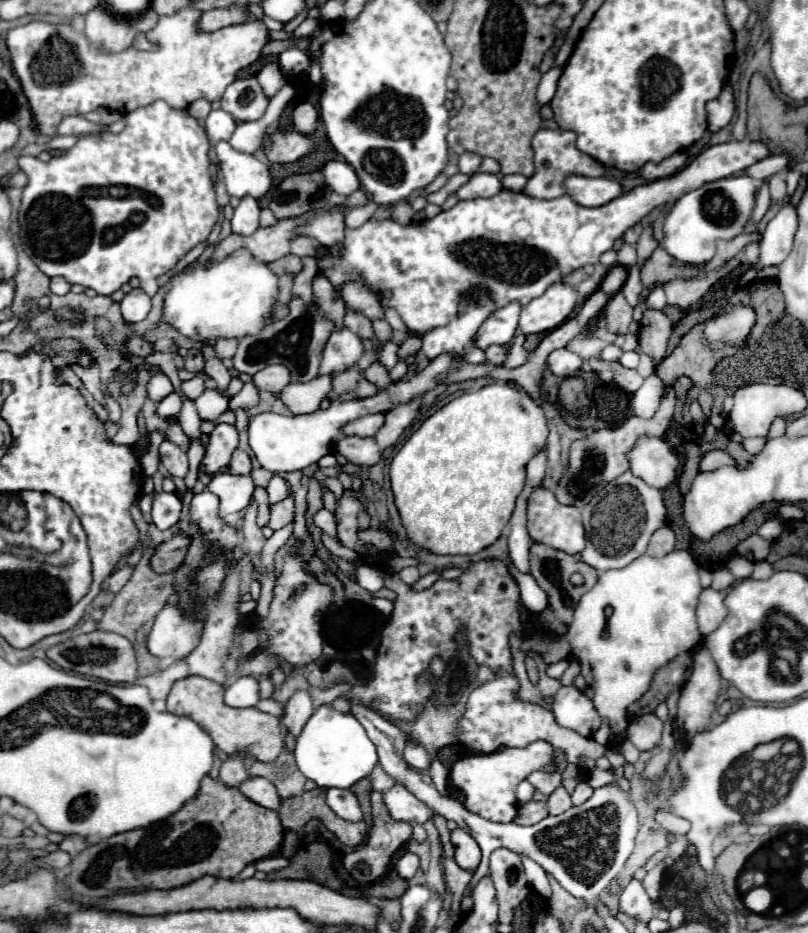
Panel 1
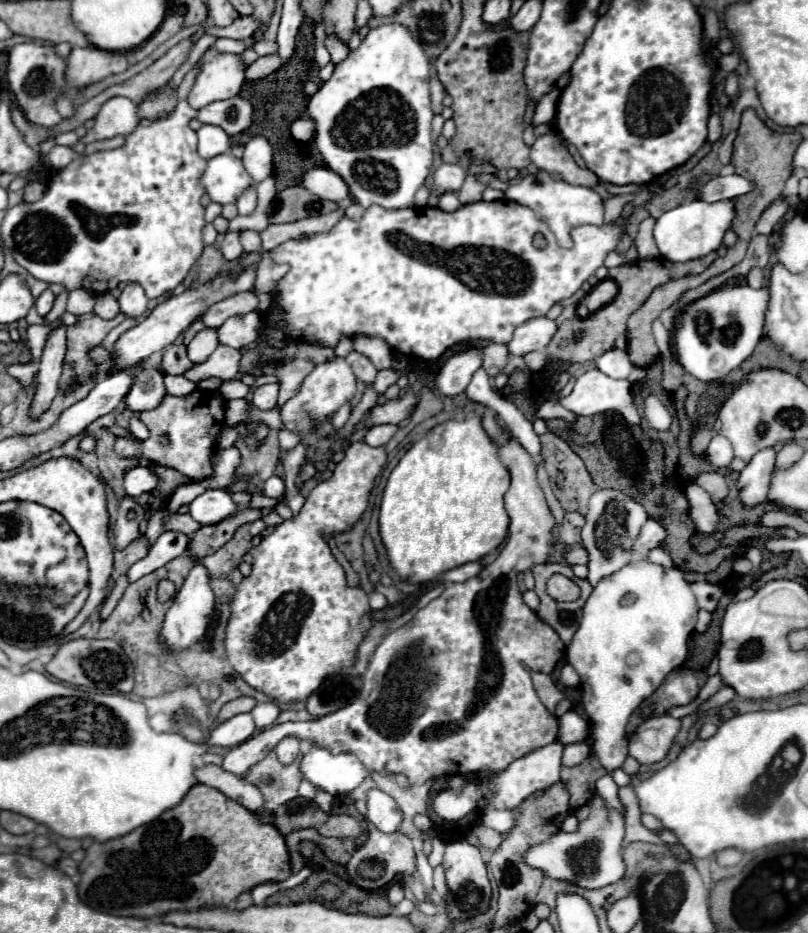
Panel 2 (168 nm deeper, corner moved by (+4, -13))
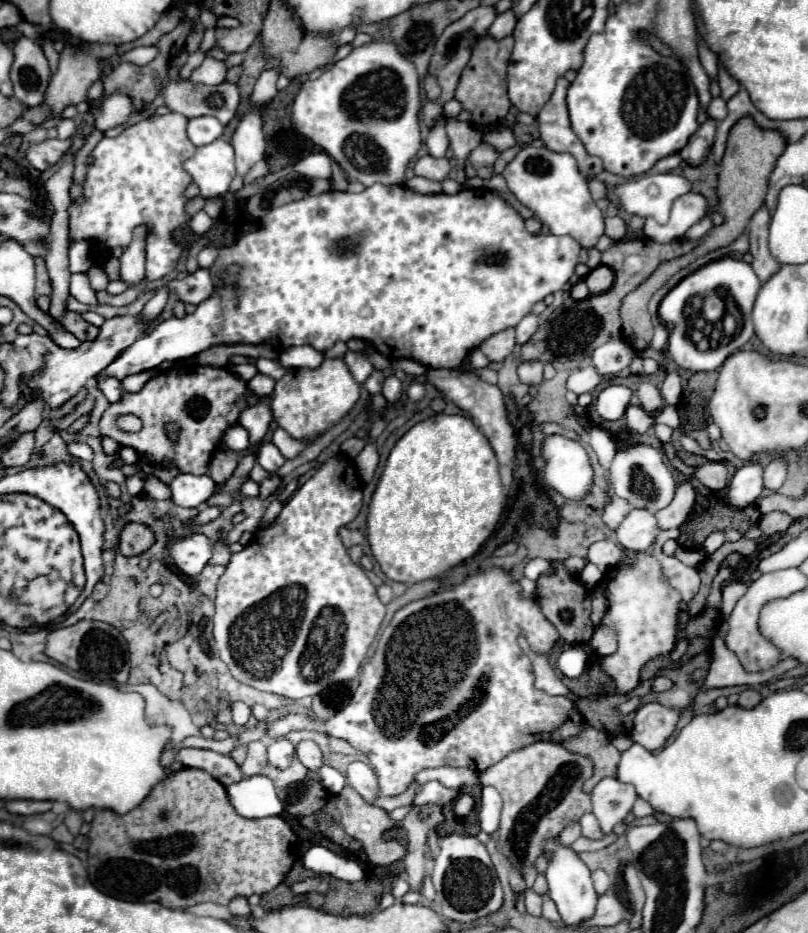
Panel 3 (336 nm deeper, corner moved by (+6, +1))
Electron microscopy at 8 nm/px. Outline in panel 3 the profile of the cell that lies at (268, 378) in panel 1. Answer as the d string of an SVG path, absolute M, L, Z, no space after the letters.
M256 374L256 376L248 382L248 388L250 388L254 394L258 394L260 398L264 398L264 396L270 396L270 394L272 394L274 384L276 384L274 378L264 376L264 374Z

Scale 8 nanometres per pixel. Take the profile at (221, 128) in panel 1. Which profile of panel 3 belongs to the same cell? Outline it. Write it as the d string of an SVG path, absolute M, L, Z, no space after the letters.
M198 116L188 122L188 138L194 146L206 146L222 136L224 126L214 116Z

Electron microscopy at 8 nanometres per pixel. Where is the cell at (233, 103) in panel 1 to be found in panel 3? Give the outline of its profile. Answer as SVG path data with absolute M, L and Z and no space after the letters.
M170 66L168 74L172 76L164 84L164 104L186 118L196 116L216 116L222 124L228 124L240 104L240 92L236 84L222 82L218 86L206 86L206 84L190 84L190 80L178 82L178 72Z

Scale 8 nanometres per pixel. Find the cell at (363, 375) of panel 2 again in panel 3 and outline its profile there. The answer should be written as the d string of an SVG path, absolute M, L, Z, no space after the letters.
M348 350L346 356L344 356L344 360L346 360L346 364L348 364L348 368L350 368L352 376L354 376L354 380L360 382L360 384L362 384L362 382L370 376L370 372L374 370L372 362L370 362L368 356L362 354L362 352L352 352L352 350Z

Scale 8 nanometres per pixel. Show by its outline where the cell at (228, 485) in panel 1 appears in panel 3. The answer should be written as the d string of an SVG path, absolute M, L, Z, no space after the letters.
M178 474L170 482L172 502L184 508L198 508L216 492L216 486L218 484L208 474L202 474L202 476Z

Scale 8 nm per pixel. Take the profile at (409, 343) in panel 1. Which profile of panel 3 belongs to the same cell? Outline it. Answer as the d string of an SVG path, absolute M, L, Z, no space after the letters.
M374 370L368 380L364 382L364 388L370 392L370 394L378 394L382 390L382 382L384 382L384 374L380 370Z

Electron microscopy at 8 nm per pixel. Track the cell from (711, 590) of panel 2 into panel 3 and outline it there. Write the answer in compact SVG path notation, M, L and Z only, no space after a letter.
M654 550L654 554L658 556L662 568L664 568L664 576L670 580L670 584L674 588L678 588L678 592L682 594L682 600L684 602L690 602L698 588L700 588L700 572L698 568L692 568L692 566L686 566L682 562L678 562L674 556L666 556L658 550Z

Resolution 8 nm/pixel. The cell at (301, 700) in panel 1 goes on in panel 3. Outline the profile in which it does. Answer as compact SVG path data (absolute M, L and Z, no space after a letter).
M286 738L274 740L268 746L268 760L276 768L286 768L292 762L292 758L294 758L294 744L290 740L286 740Z

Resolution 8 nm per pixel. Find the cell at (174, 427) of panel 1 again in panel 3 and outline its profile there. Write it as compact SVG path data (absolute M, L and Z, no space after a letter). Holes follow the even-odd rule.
M194 364L194 368L170 368L156 374L140 392L124 392L120 402L110 404L110 408L102 414L100 432L102 436L116 440L120 446L130 446L138 450L138 454L150 458L152 462L172 460L180 468L180 472L196 476L206 474L224 430L234 426L238 414L248 408L246 392L246 382L242 382L238 376L224 368L208 368L200 364ZM124 414L138 416L142 420L142 430L122 430L116 420ZM166 422L176 422L180 426L180 436L176 442L170 442L170 438L166 436Z

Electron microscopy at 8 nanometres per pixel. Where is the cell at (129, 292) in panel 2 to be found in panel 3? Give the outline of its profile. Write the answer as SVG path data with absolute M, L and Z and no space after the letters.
M136 228L130 248L126 248L120 258L120 280L128 286L138 286L144 280L144 236L146 228Z

